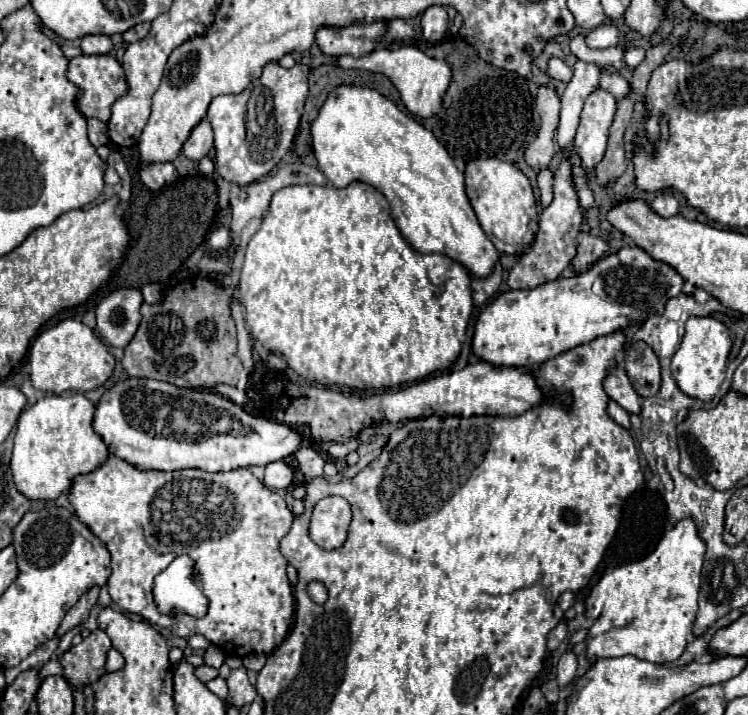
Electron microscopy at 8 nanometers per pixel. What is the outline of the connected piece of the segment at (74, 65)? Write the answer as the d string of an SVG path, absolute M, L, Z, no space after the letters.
M81 54L77 58L71 58L67 76L75 86L79 86L77 104L85 118L97 118L101 122L107 122L111 116L113 102L127 92L127 78L125 78L123 66L111 54L101 54L101 56Z

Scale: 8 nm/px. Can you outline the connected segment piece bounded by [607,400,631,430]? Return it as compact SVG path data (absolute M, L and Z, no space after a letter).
M610 400L607 406L607 413L619 425L629 430L631 427L630 415L615 401Z

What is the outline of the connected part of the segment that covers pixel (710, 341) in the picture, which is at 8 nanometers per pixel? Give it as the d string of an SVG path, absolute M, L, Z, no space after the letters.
M711 316L689 318L685 324L685 336L681 340L681 346L671 360L671 376L677 382L677 386L681 388L681 392L691 398L709 402L717 394L721 382L725 380L729 350L731 350L731 338L723 322Z

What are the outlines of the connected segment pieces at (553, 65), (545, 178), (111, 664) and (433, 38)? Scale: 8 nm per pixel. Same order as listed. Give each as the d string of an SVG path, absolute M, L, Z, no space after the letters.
M551 58L549 60L549 66L547 66L547 72L553 80L561 80L561 82L569 82L573 76L572 68L569 68L563 60L559 58Z
M541 168L541 170L537 172L537 182L539 182L541 204L543 204L543 206L547 206L547 204L551 202L551 196L553 196L553 192L551 192L551 176L553 176L553 172L551 172L549 168Z
M111 648L109 656L107 656L107 670L109 670L109 672L117 672L117 670L121 670L123 666L125 666L123 656L121 656L115 648Z
M431 6L421 16L423 38L431 44L439 44L447 38L447 12L443 6Z

